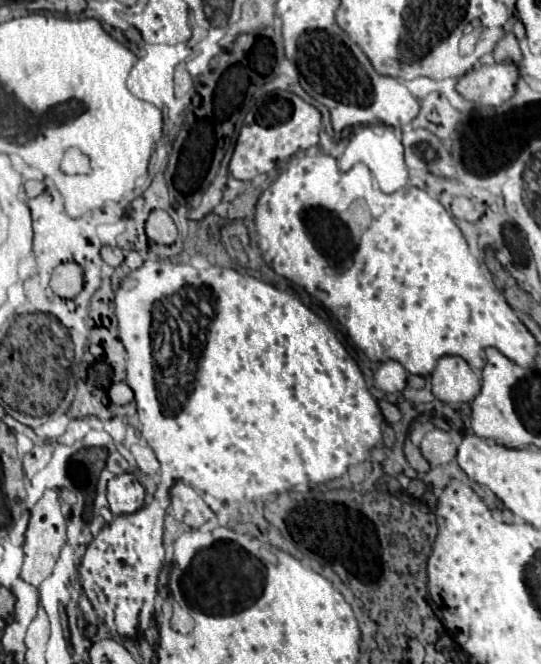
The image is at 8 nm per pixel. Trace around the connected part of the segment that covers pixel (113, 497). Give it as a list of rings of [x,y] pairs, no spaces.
[[[119,474],[107,484],[107,500],[113,514],[133,514],[145,504],[145,488],[133,474]]]

